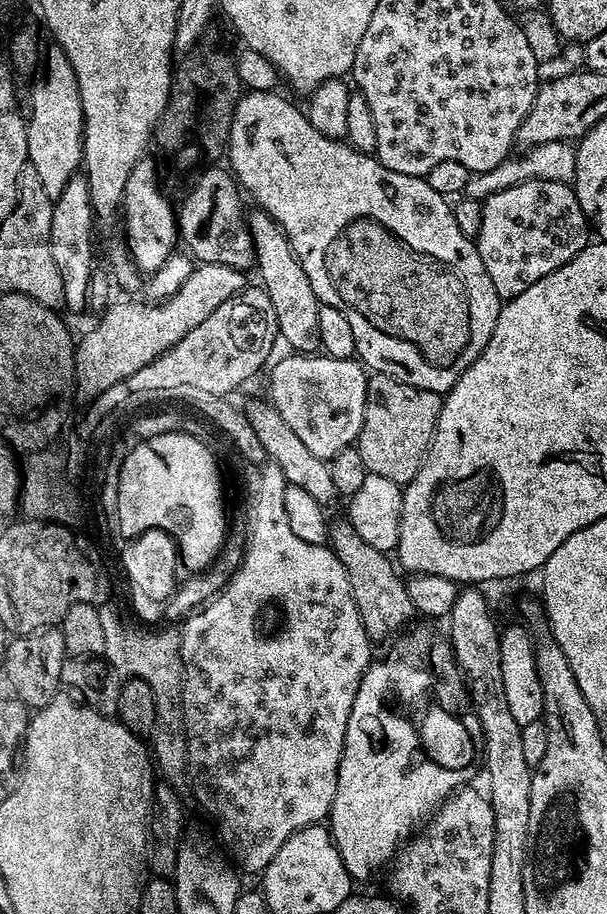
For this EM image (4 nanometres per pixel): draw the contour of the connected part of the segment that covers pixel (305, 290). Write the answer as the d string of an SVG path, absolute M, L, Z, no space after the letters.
M256 210L256 213L251 213L250 227L252 237L256 243L257 261L259 262L260 276L262 287L268 296L275 302L275 310L279 316L280 336L288 344L293 344L293 349L299 350L304 354L312 354L321 347L322 337L320 335L320 299L314 294L314 286L310 282L310 278L306 276L306 270L300 265L300 260L296 256L296 252L292 248L292 244L288 241L288 236L284 233L280 225L263 210Z

